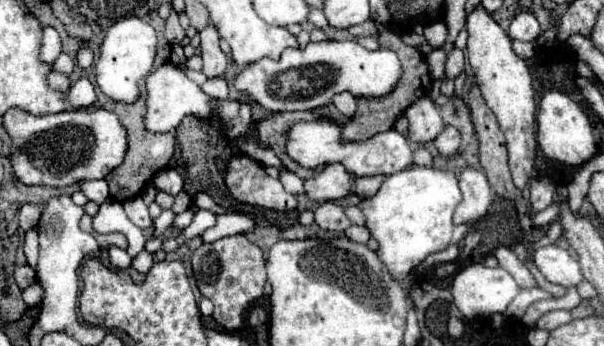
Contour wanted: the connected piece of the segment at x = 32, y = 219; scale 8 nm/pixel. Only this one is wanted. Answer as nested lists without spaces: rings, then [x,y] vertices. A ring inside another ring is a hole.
[[[30,203],[22,205],[22,209],[20,209],[20,227],[22,227],[22,231],[34,229],[38,225],[38,221],[40,221],[40,207],[30,205]]]

